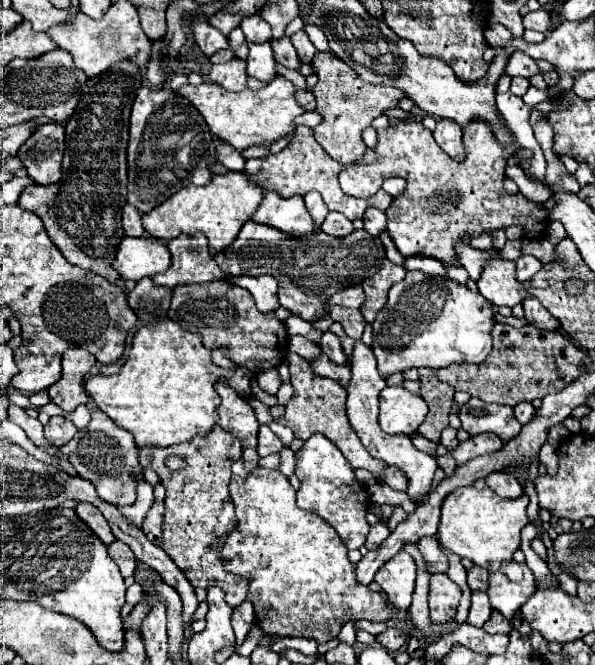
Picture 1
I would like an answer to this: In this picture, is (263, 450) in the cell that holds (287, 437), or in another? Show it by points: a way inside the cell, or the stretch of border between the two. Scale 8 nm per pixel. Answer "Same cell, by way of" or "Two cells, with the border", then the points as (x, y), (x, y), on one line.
Two cells, with the border (268, 426), (274, 433), (276, 433), (276, 435), (278, 435), (278, 437), (282, 440), (282, 443), (285, 446)

